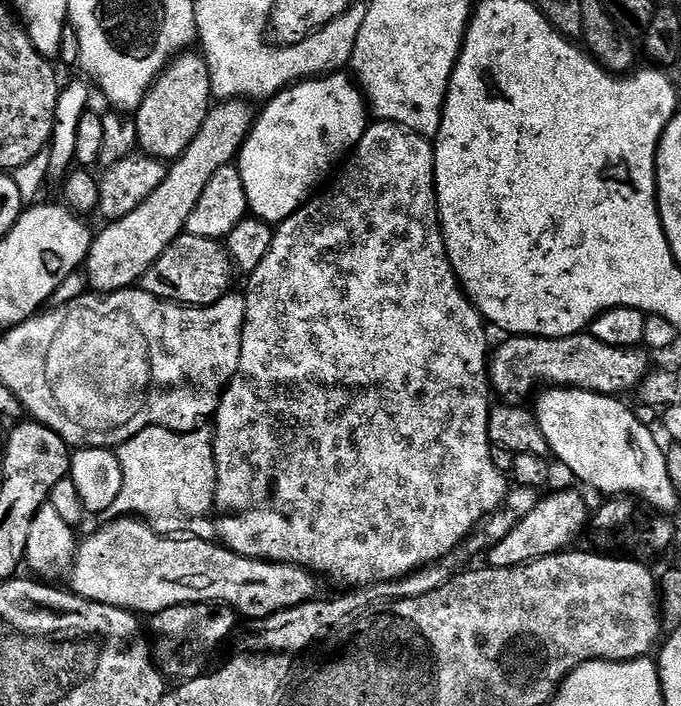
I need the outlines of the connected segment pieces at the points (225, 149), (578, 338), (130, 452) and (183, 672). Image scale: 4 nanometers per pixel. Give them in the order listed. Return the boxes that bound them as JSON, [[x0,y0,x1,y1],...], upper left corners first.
[[84,98,254,295],[488,331,649,402],[107,426,218,541],[150,604,238,682]]

